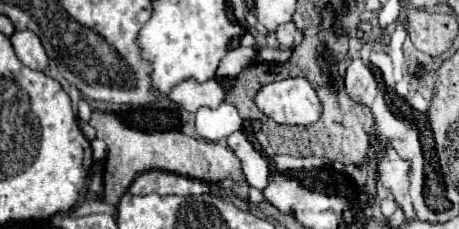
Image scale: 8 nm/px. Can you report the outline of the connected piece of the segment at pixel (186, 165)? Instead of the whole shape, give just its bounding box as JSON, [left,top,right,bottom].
[90,111,242,205]

